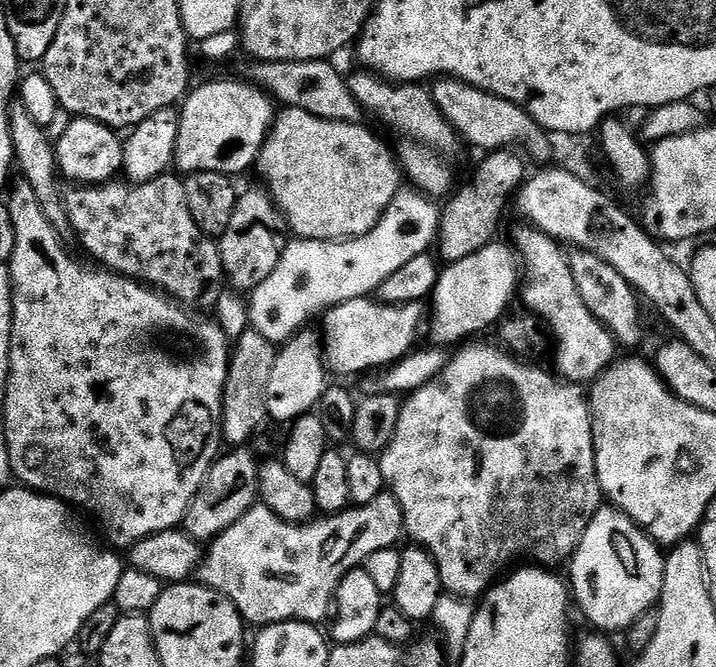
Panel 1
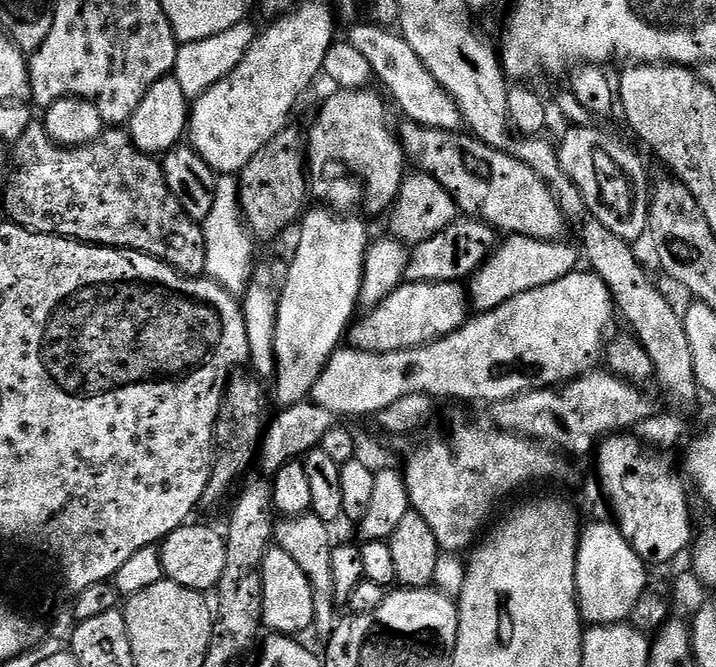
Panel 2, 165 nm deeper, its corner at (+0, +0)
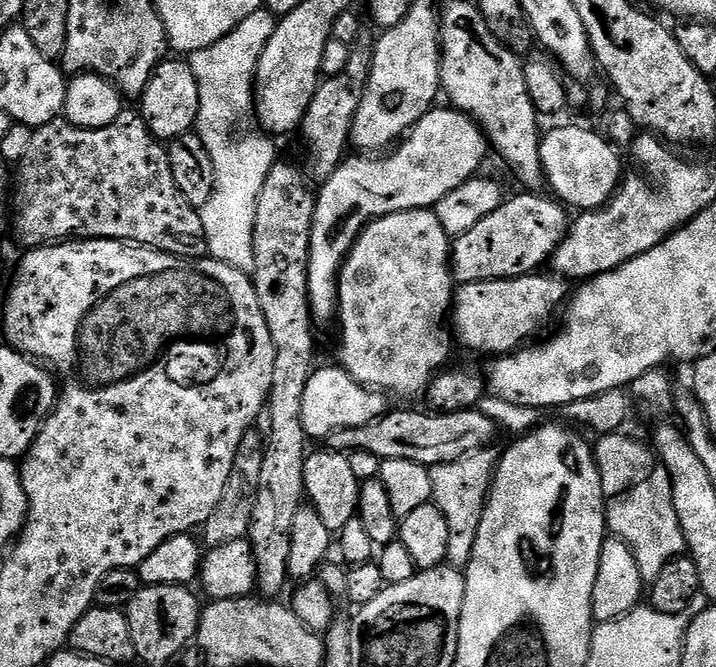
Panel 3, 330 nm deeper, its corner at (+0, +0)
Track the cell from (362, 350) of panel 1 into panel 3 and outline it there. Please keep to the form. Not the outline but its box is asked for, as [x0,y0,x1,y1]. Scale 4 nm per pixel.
[450,274,570,357]

